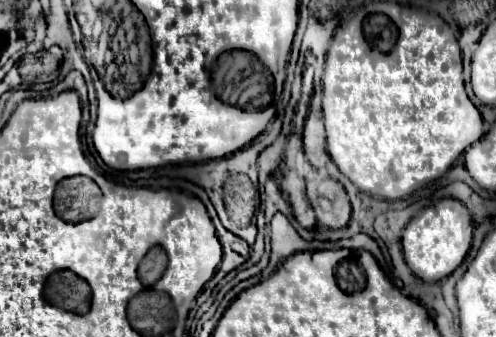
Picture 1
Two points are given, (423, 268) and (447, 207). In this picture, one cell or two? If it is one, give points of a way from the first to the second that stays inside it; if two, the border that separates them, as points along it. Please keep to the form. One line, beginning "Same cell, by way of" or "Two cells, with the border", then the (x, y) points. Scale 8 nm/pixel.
Same cell, by way of (429, 237), (443, 229)

